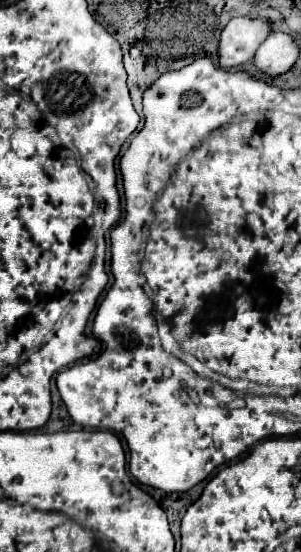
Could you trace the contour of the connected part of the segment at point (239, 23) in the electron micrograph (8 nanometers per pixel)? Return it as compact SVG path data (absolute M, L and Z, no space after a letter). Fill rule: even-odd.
M249 17L231 19L219 37L217 47L219 67L231 69L251 61L257 47L267 39L269 33L271 33L269 21L265 19L249 19Z

